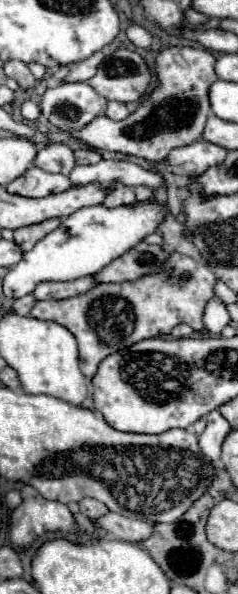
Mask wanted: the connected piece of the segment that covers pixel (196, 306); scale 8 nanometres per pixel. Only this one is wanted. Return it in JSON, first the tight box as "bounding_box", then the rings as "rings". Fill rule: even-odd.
{"bounding_box":[29,253,215,379],"rings":[[[173,253],[167,259],[167,271],[161,275],[147,275],[131,283],[99,283],[87,293],[63,301],[37,301],[29,315],[35,319],[57,321],[67,327],[79,343],[81,373],[87,379],[93,379],[99,363],[127,345],[167,335],[179,323],[187,323],[195,331],[203,331],[201,315],[205,303],[215,297],[213,283],[215,275],[207,265],[201,265],[187,255]],[[129,309],[133,313],[133,321],[129,321]]]}

